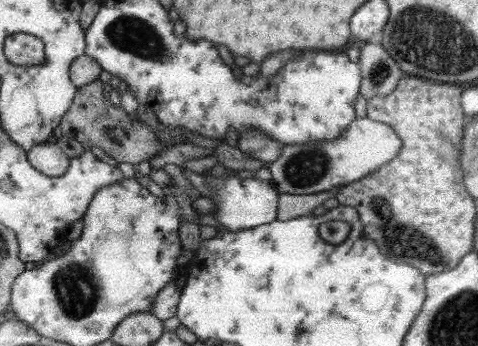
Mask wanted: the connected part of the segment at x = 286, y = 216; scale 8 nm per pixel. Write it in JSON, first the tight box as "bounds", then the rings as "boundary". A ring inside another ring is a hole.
{"bounds":[276,188,337,220],"boundary":[[[337,188],[307,195],[281,193],[277,208],[276,220],[290,220],[305,215],[311,215],[313,210],[322,206],[326,200],[335,198]]]}

